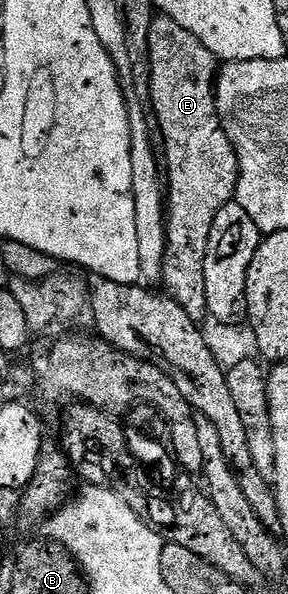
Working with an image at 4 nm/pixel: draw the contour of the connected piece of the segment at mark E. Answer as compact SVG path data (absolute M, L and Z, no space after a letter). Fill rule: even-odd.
M156 18L149 29L149 107L154 122L155 119L159 122L158 134L159 131L163 134L161 159L165 164L167 244L162 286L196 321L207 315L205 253L209 249L209 233L213 221L217 221L217 213L234 200L235 183L239 180L237 153L219 124L215 104L217 62L210 50L214 51L200 36L181 29L172 19Z

